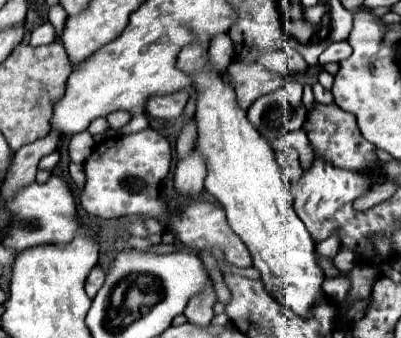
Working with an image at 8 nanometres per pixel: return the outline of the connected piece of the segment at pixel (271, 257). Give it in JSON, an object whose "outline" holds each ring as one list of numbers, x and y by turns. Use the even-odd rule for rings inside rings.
{"outline":[[190,44,178,54,178,68,184,72,194,72,194,90,198,92,198,102,196,102,196,122,198,122,198,140,196,148,204,154,206,158,206,190,222,204,228,216,230,228,240,236,240,240,246,244,252,256,252,266,260,272,262,282,266,290,284,306,288,306,294,314,300,318,308,320,312,318,312,308,316,302,322,298,322,282,324,282,324,272,314,256,314,242,310,240,310,234,304,226,304,222,298,218,294,210,294,198,290,190,284,184,276,154,272,146,256,134,256,128,248,122,246,112,240,110,236,102,236,92,232,88,232,82,228,78,220,78,210,74,210,60,208,54,200,44]]}

